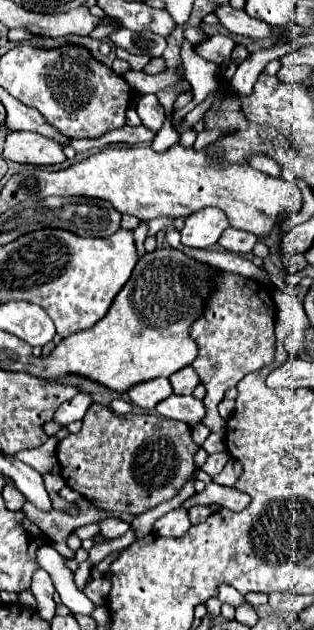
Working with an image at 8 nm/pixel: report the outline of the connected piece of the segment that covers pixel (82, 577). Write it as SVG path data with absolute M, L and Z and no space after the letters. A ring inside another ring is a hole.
M81 562L79 568L77 568L77 572L75 572L75 586L77 586L79 590L85 590L89 576L91 576L91 572L89 572L89 564L87 564L87 562Z

